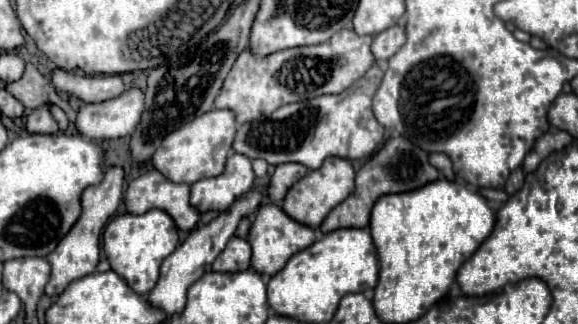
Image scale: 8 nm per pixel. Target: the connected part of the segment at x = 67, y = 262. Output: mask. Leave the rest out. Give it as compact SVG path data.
M109 168L101 184L83 190L83 196L81 196L83 212L81 212L79 220L75 222L71 232L67 232L67 236L57 244L57 248L47 256L47 260L51 264L51 280L47 282L45 294L51 300L57 298L73 280L79 280L79 278L95 272L97 262L99 262L99 238L101 238L103 226L115 214L115 210L121 202L121 192L123 192L123 170L121 168Z

